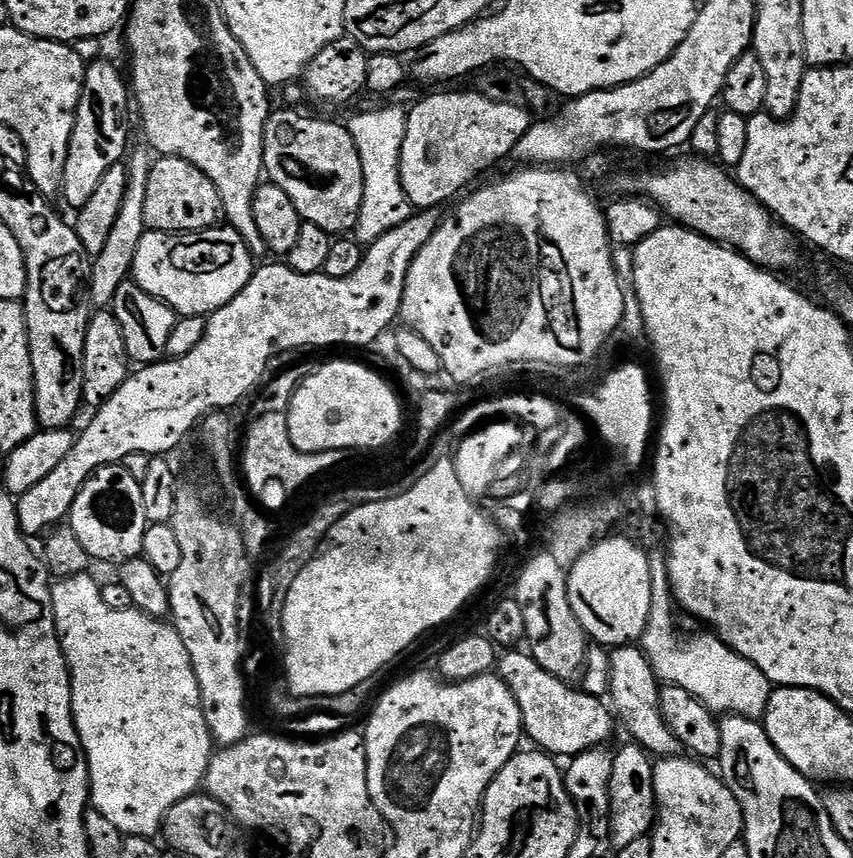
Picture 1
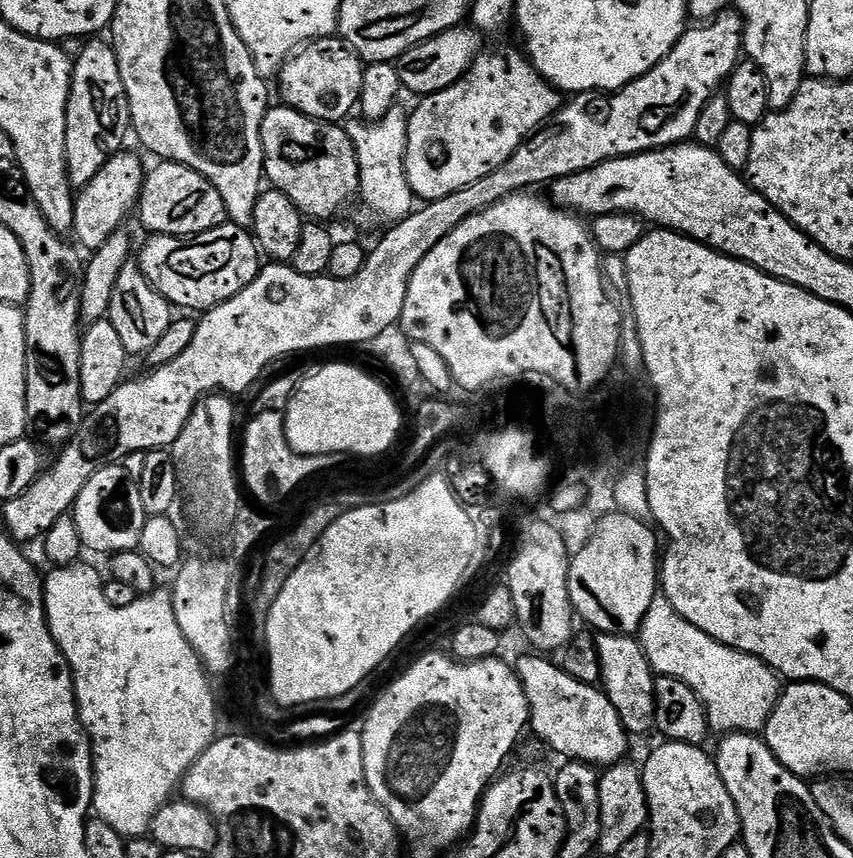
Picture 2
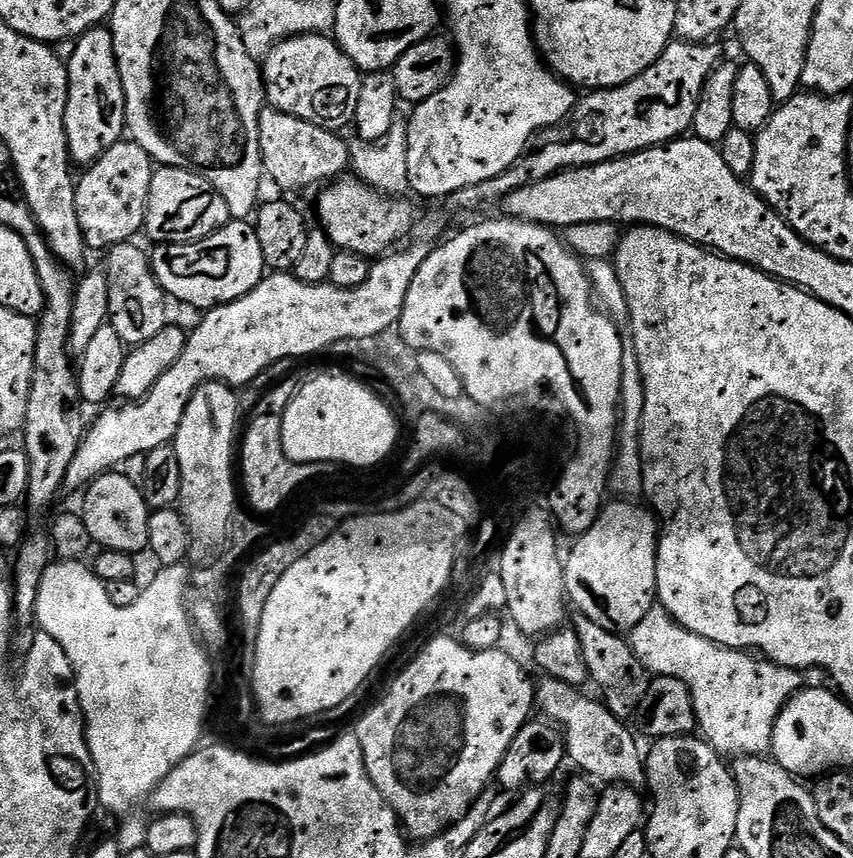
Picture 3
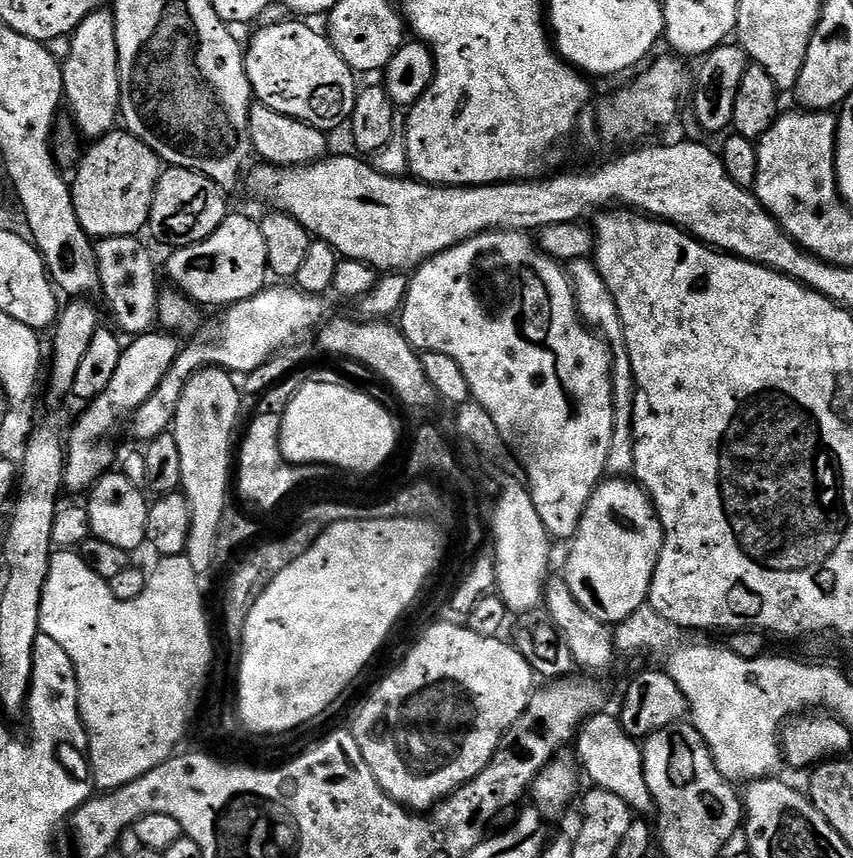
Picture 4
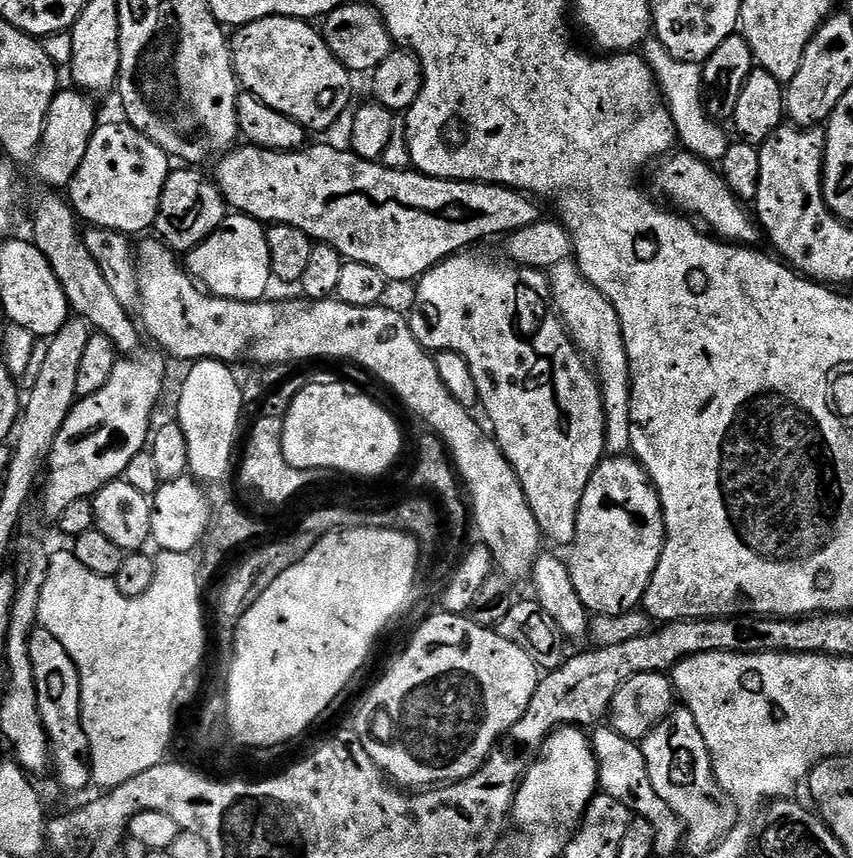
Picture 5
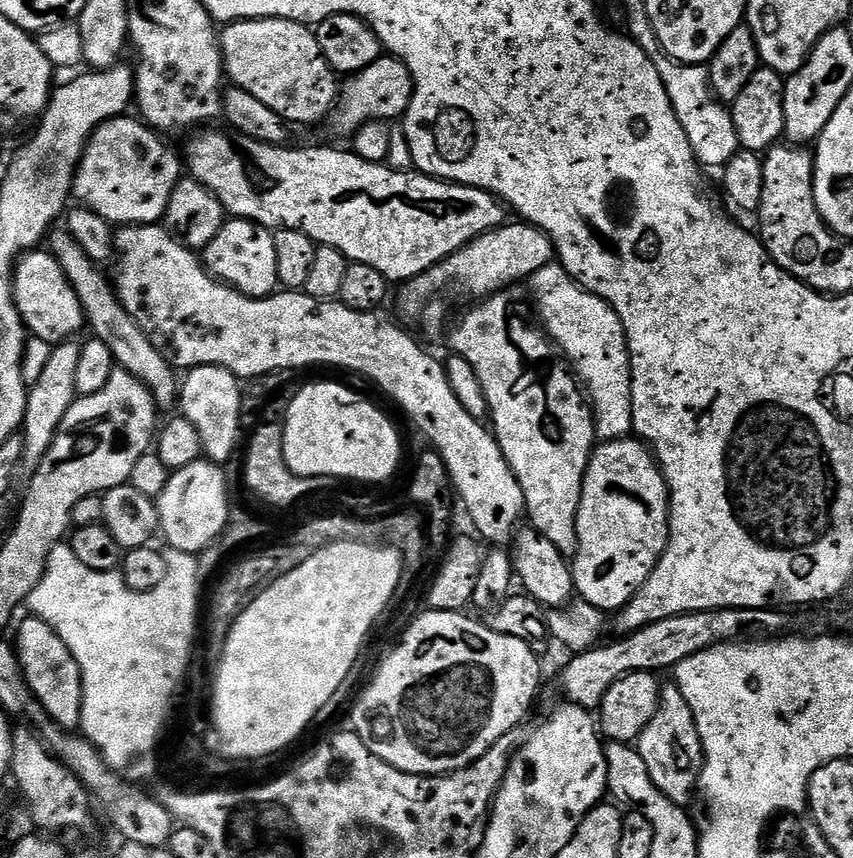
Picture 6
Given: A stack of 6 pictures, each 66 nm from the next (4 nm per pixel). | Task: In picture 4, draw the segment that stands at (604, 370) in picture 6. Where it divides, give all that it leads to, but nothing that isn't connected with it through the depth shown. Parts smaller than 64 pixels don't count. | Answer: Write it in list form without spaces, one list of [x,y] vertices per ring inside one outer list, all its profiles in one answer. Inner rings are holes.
[[[591,259],[569,260],[566,264],[568,281],[572,284],[572,290],[576,295],[576,309],[580,312],[580,319],[603,336],[608,347],[612,350],[612,393],[614,394],[614,442],[610,442],[610,458],[606,458],[608,467],[607,475],[612,478],[628,478],[633,475],[636,467],[636,441],[634,439],[634,417],[636,415],[636,373],[630,366],[630,354],[626,329],[620,321],[620,305],[614,302],[612,289],[606,286],[604,273],[598,271]]]

